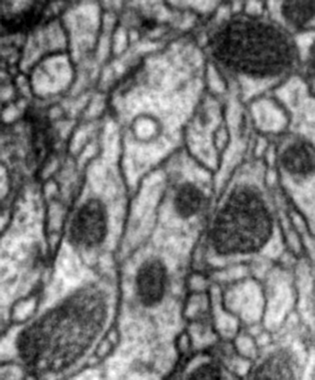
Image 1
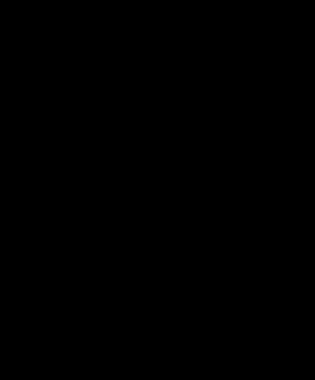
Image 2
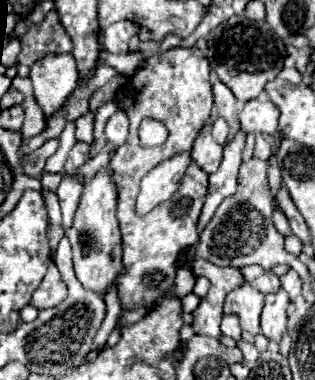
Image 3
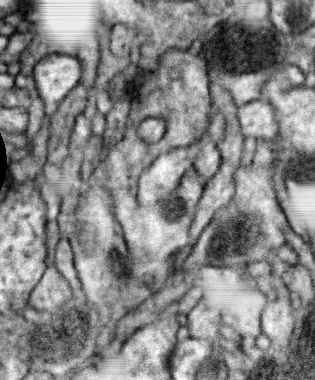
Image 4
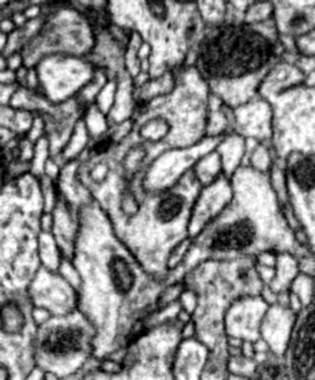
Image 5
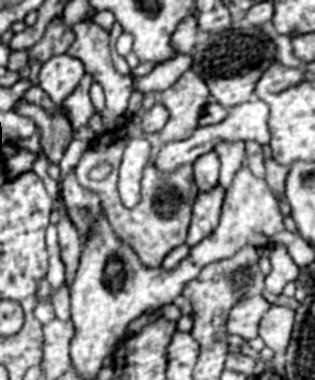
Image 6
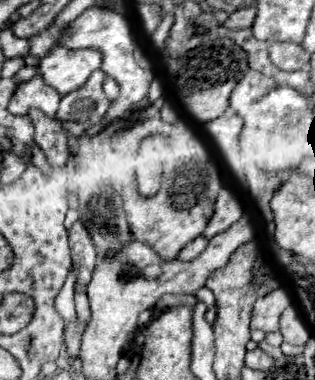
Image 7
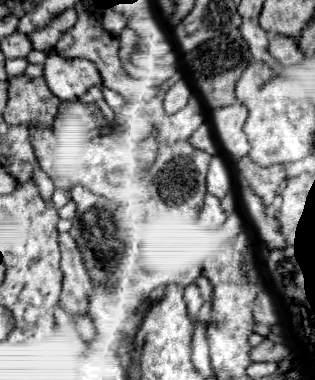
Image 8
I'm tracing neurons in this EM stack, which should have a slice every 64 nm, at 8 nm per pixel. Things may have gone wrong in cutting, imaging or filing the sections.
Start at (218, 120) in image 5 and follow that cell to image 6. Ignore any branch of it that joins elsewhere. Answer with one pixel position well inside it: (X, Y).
(214, 114)

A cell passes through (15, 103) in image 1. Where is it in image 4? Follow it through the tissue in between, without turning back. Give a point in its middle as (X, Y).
(9, 120)

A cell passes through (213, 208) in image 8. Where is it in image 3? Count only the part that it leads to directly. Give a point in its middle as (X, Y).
(224, 183)

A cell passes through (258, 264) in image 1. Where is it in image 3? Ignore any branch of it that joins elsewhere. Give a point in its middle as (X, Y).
(269, 283)

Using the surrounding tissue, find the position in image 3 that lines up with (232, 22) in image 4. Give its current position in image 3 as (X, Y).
(232, 23)

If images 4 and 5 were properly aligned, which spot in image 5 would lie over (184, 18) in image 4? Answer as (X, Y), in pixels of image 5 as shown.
(185, 23)

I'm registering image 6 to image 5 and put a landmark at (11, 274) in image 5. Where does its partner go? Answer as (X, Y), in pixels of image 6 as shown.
(15, 278)

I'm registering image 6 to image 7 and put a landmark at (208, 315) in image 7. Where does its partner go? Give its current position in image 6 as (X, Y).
(186, 323)

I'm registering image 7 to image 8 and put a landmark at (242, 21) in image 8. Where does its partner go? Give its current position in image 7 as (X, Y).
(231, 33)

